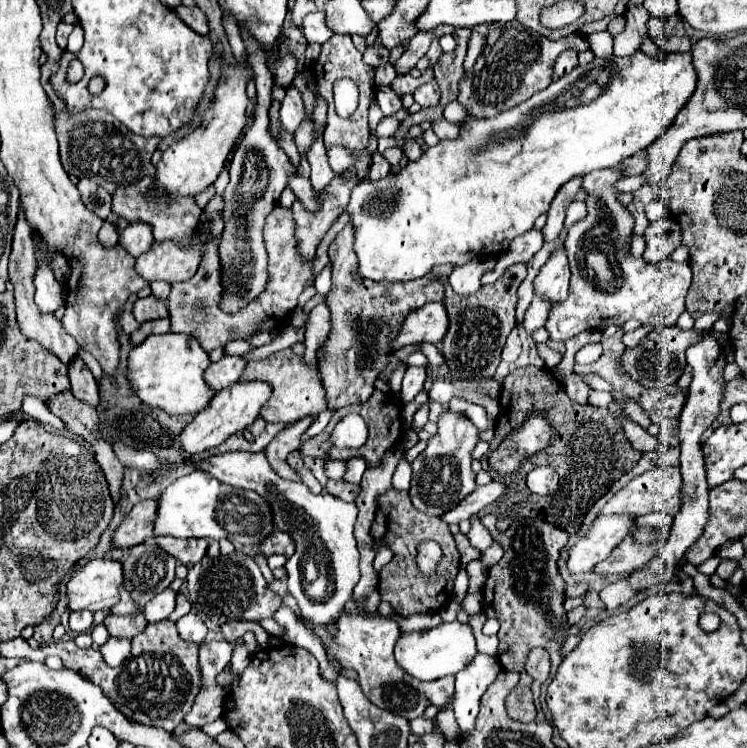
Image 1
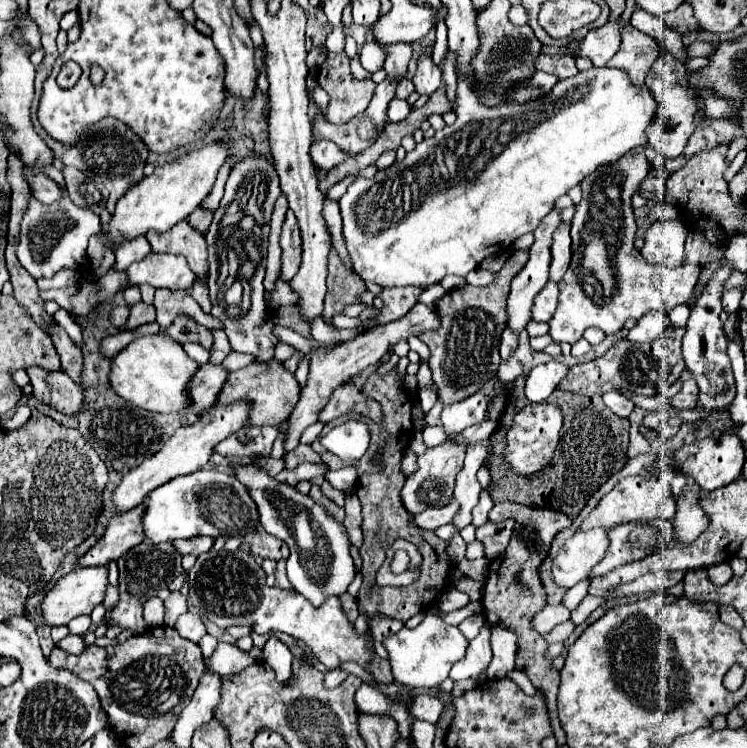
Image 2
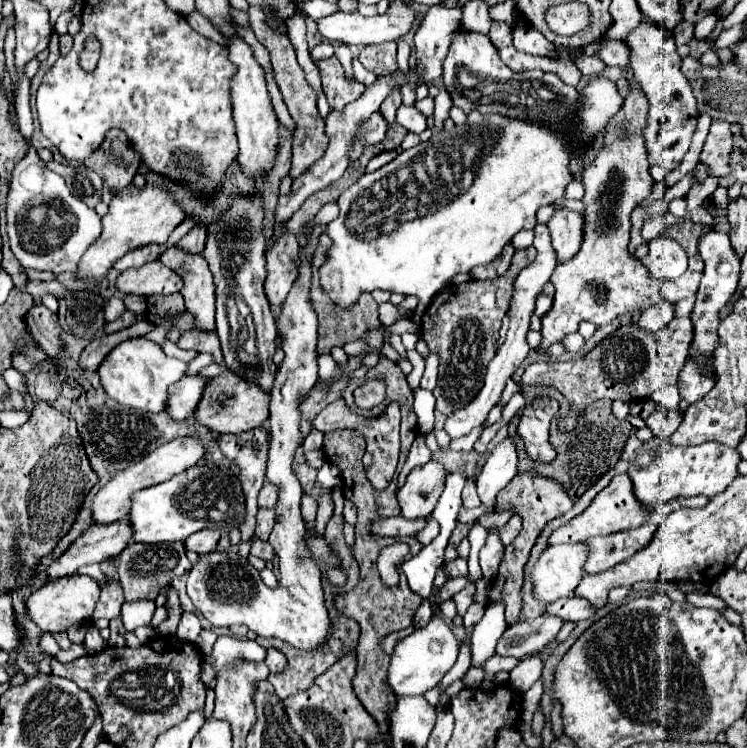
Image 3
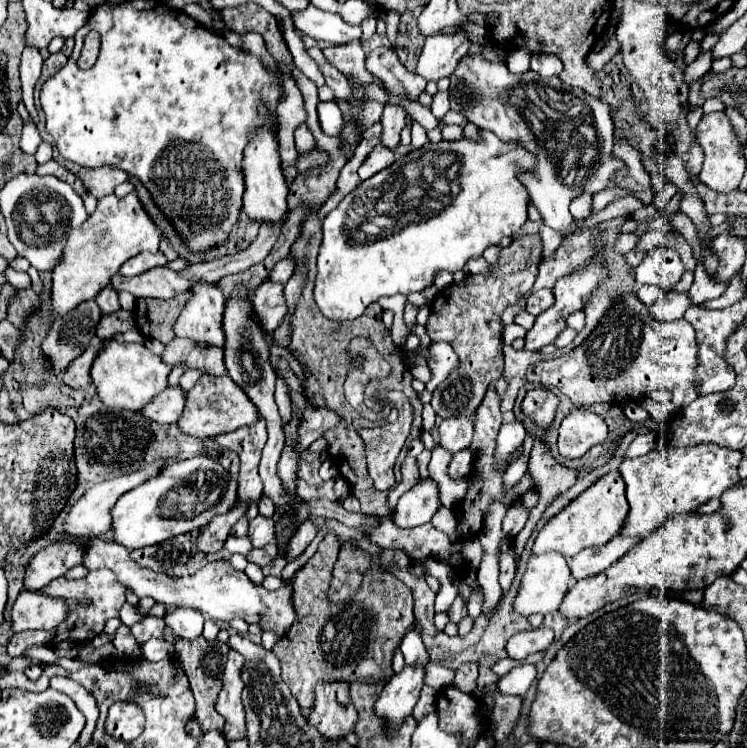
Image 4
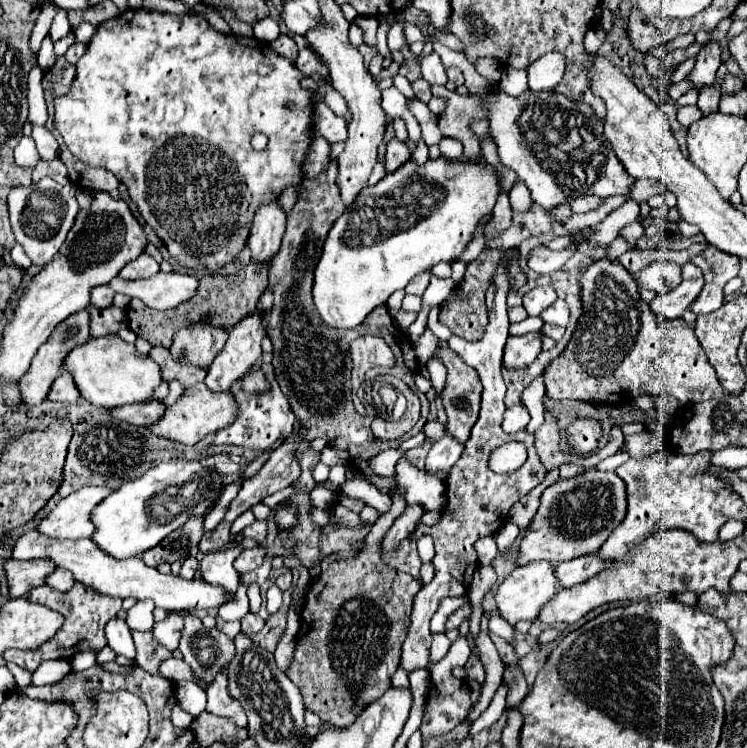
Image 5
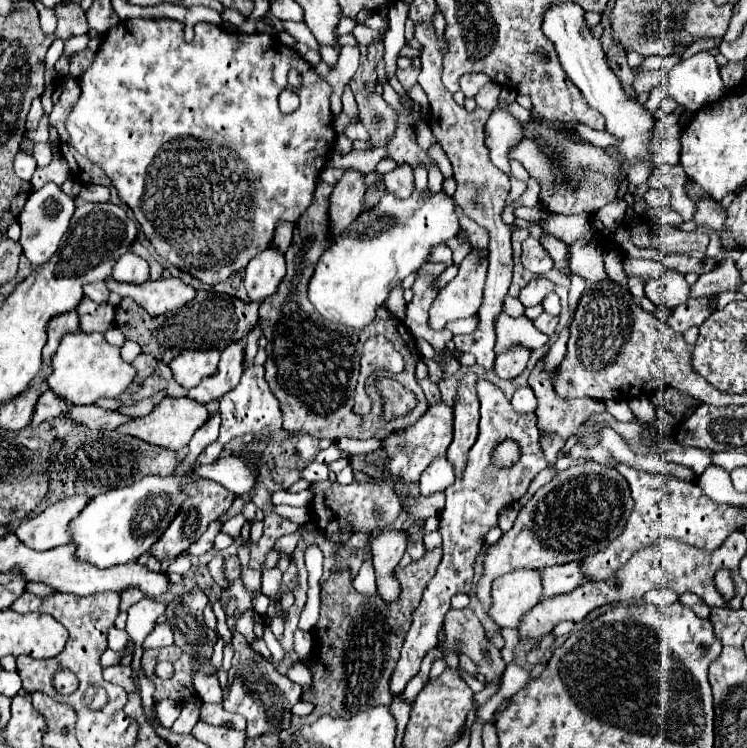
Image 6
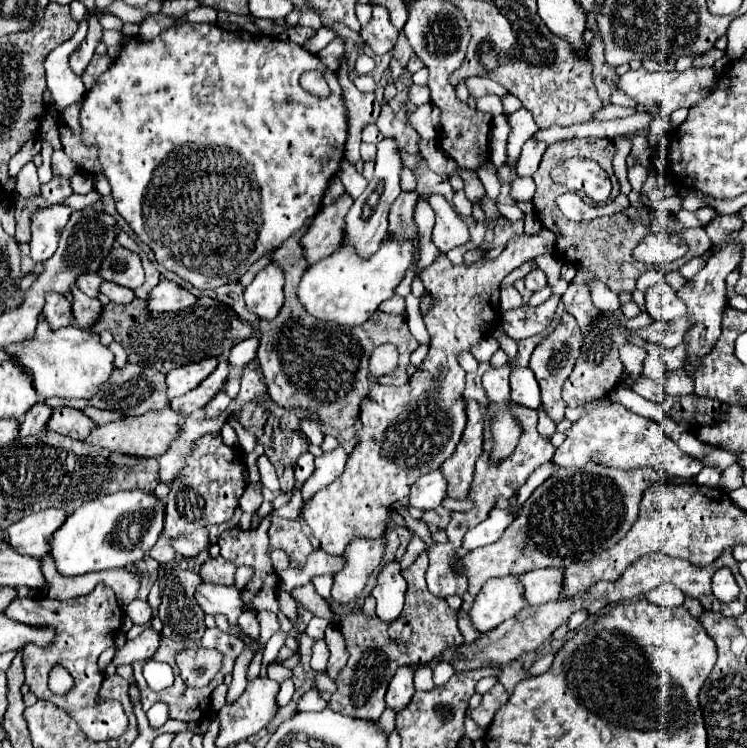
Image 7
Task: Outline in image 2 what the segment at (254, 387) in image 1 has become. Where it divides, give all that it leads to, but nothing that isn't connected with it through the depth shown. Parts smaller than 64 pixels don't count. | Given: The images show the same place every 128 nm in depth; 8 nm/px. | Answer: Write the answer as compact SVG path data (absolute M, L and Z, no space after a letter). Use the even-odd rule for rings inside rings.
M240 400L240 404L210 408L192 426L178 428L174 432L174 436L160 448L160 452L148 456L142 464L138 464L136 468L132 468L128 474L122 476L122 482L112 492L112 502L116 506L116 512L120 514L120 512L128 512L128 510L136 508L138 504L144 502L144 496L148 496L148 492L152 492L152 488L158 488L160 484L166 484L168 480L172 480L180 474L192 474L192 472L200 470L210 458L210 450L214 450L214 446L220 440L228 438L236 430L240 430L244 426L246 418L248 418L248 404L244 404L244 400Z

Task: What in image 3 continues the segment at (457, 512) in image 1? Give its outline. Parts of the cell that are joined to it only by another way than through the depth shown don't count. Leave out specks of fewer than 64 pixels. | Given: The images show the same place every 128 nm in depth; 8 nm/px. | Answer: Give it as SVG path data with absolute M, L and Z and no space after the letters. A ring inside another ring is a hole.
M402 516L396 518L376 518L370 524L372 536L414 536L418 530L422 530L426 520L404 520Z

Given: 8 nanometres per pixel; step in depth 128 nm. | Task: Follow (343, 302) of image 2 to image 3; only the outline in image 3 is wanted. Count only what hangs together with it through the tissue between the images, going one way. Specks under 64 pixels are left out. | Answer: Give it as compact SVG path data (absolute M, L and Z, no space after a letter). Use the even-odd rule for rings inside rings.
M320 238L320 244L314 252L314 260L312 260L312 286L310 286L310 300L312 300L312 306L318 314L318 346L316 346L316 352L318 356L320 354L330 354L330 350L334 346L344 346L346 342L354 342L358 340L358 330L360 334L366 334L366 332L372 332L376 328L380 328L380 320L378 320L378 304L374 302L374 298L366 292L364 296L360 296L358 304L352 306L348 312L340 312L340 308L332 308L332 304L328 304L328 300L324 300L324 296L320 296L320 284L318 284L318 268L324 260L324 252L328 248L330 240L328 238Z

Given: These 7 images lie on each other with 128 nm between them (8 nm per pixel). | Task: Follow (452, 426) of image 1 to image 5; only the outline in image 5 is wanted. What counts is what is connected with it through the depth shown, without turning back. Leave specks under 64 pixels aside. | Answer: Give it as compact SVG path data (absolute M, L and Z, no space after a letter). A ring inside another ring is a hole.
M406 506L404 514L392 524L392 528L382 538L380 550L382 552L396 552L400 542L406 540L414 532L414 528L416 528L416 524L418 524L422 514L424 514L424 510L420 506Z

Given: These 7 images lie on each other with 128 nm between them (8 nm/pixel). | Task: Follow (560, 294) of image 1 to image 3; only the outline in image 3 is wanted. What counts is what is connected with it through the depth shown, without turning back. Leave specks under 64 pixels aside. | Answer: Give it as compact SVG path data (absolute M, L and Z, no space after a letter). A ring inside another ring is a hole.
M560 202L552 204L556 208L554 216L548 222L552 232L552 246L558 252L558 262L572 258L584 238L584 216L564 208Z

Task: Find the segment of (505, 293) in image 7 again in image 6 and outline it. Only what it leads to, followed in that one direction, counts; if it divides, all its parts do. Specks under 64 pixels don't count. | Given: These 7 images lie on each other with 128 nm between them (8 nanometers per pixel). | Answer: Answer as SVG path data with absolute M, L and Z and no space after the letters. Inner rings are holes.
M506 296L504 298L504 312L510 314L510 316L522 316L524 314L524 306L518 298L512 298L512 296Z

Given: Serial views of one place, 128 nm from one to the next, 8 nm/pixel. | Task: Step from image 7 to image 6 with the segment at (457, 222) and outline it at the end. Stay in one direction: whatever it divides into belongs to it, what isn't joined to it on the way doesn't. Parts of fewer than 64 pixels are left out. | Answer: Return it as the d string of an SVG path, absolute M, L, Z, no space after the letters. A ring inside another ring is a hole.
M438 166L432 168L432 172L428 172L428 184L430 184L430 194L436 194L436 192L442 192L442 174L438 170ZM460 236L452 238L450 242L446 242L446 246L454 252L454 254L452 254L452 258L454 258L454 262L456 262L456 264L460 264L460 262L470 254L470 250L472 250L472 244L470 244L468 240L460 240Z

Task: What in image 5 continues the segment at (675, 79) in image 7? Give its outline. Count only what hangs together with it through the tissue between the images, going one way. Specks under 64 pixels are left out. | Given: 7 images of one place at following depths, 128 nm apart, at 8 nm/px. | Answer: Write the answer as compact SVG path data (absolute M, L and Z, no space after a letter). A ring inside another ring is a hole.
M710 42L702 46L702 50L696 56L696 64L692 72L686 76L686 80L692 84L694 90L702 90L704 86L716 84L716 70L720 66L720 46L716 42Z

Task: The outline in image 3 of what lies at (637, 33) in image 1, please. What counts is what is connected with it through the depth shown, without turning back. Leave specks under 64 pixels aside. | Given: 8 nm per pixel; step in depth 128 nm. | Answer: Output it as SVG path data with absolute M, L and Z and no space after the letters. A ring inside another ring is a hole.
M630 90L624 106L614 114L608 122L604 144L598 150L594 162L584 170L582 184L586 188L584 194L584 242L578 254L566 262L560 262L554 268L550 282L556 288L554 304L550 312L542 316L542 342L538 350L548 348L554 342L560 342L566 334L576 332L582 320L594 324L606 324L620 314L632 314L636 308L646 310L648 306L668 300L672 304L682 298L694 296L700 272L684 272L676 282L660 282L652 280L640 260L630 258L628 240L630 240L630 212L650 196L652 192L652 176L644 146L642 130L646 126L646 110L648 100L642 90ZM626 130L626 136L620 132Z

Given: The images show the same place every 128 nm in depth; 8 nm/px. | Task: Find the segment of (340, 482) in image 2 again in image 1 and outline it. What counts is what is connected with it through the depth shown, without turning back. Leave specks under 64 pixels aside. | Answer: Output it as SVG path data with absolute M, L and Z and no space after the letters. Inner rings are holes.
M350 458L350 460L346 462L346 472L344 472L342 480L352 482L352 484L360 484L364 470L366 470L366 464L364 464L360 458Z

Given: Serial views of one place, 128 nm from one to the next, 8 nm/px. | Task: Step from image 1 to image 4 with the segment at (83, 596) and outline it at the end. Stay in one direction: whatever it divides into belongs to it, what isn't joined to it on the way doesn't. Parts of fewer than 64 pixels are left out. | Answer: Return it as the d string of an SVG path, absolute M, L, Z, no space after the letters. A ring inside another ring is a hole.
M20 592L12 608L12 632L52 630L68 612L64 600L52 600L42 592Z

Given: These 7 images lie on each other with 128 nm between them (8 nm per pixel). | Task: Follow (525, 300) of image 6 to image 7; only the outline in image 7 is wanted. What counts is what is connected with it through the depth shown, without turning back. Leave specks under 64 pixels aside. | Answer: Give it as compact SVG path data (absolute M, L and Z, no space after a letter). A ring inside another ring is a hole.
M532 270L526 278L524 278L524 282L526 282L526 288L528 290L532 290L532 292L538 292L540 288L544 288L546 284L548 284L548 278L546 278L546 274L542 272L542 270Z

